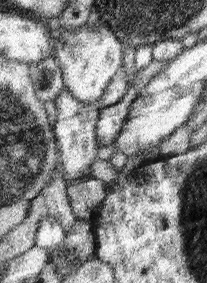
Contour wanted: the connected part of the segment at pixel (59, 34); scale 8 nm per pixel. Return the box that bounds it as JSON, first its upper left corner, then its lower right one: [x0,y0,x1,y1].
[48,21,126,105]

